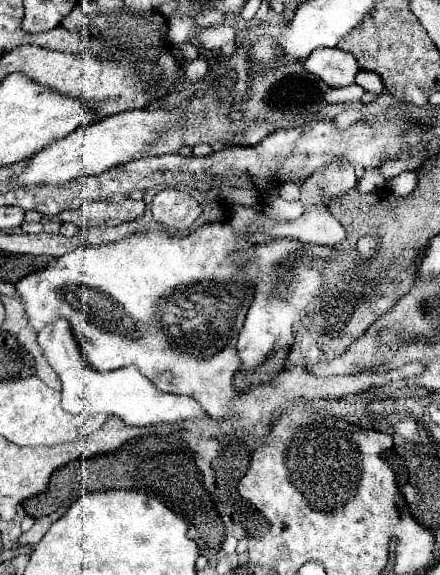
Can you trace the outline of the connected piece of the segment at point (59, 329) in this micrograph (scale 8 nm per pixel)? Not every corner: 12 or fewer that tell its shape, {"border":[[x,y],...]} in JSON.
{"border":[[59,321],[37,335],[63,409],[129,425],[205,417],[137,367],[99,373]]}

